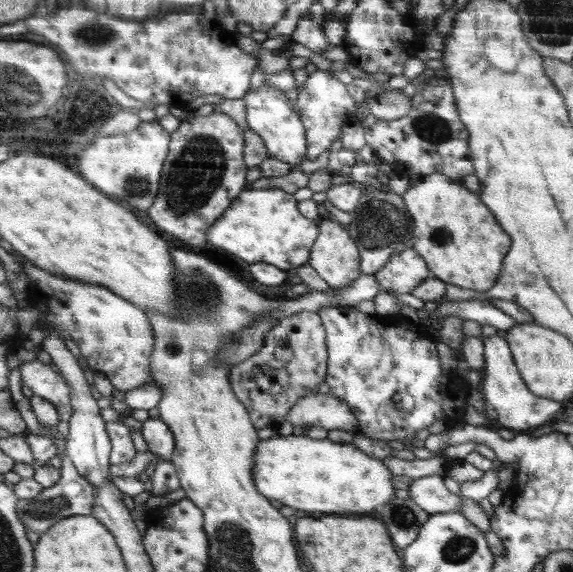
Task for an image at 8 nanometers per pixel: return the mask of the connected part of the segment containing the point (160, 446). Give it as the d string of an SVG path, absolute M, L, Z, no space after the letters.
M149 418L143 422L142 436L147 443L148 450L157 454L159 459L170 460L171 452L176 447L175 434L160 418Z

